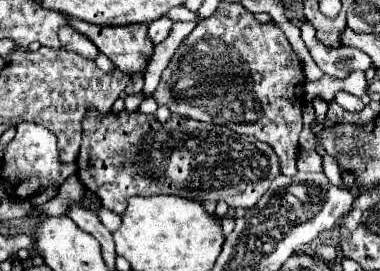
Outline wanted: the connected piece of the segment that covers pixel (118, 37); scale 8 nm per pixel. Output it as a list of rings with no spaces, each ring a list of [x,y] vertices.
[[[68,20],[68,24],[88,36],[114,66],[130,76],[146,70],[154,54],[146,24],[128,24],[128,28],[100,28],[98,24],[80,24],[78,20]]]

